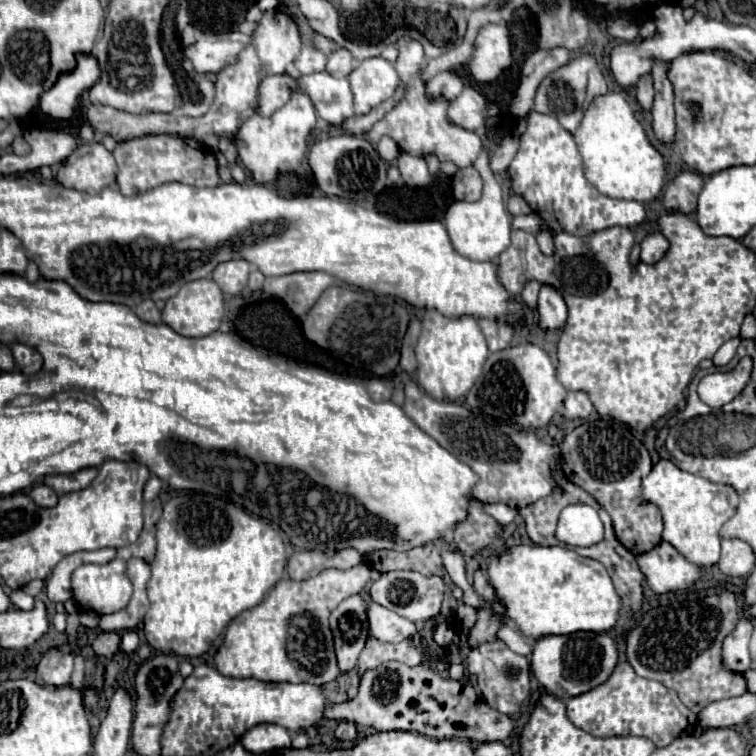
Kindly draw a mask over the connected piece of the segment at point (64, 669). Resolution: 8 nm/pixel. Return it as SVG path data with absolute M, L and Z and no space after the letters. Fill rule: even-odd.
M50 648L40 658L38 666L34 668L36 682L44 686L66 686L72 674L72 654L62 652L60 648Z

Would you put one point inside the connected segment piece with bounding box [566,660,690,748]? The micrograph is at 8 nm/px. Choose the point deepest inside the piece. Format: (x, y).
(627, 704)

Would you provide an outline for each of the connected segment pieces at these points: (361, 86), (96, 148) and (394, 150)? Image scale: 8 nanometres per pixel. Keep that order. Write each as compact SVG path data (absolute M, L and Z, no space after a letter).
M378 58L364 60L348 76L354 94L356 114L368 114L374 106L394 96L400 86L400 76L392 62Z
M92 142L78 146L78 150L68 156L58 170L56 180L66 188L96 194L104 186L116 184L116 172L118 166L114 156L100 142Z
M382 138L382 140L378 142L376 150L378 150L378 154L382 156L382 160L386 160L386 162L392 162L392 160L398 158L398 146L396 146L392 140L388 140L388 138Z

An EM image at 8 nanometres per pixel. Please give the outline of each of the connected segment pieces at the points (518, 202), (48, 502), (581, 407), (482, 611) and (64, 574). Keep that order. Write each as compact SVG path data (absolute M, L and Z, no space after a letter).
M510 194L508 202L506 202L506 208L508 208L508 212L514 218L522 216L522 214L534 214L534 210L530 208L530 204L526 204L526 200L522 200L522 196L518 196L518 194Z
M40 484L40 486L34 486L32 492L30 492L30 498L38 504L38 506L44 506L44 508L50 508L58 502L58 496L52 488L48 488L46 484Z
M568 392L564 406L562 406L562 416L566 420L578 420L578 418L588 418L592 410L594 406L586 392Z
M478 608L478 622L476 626L472 628L472 634L468 638L468 644L470 648L482 644L482 642L490 642L490 640L496 640L496 630L498 630L498 622L492 614L492 610L486 610L486 608Z
M76 552L66 556L52 572L52 576L46 580L46 594L52 602L66 602L70 600L70 574L78 564L84 564L90 560L90 552Z

